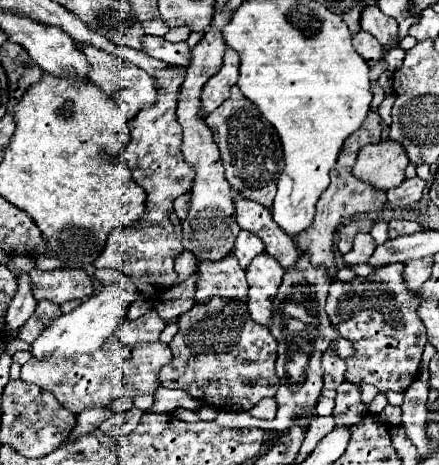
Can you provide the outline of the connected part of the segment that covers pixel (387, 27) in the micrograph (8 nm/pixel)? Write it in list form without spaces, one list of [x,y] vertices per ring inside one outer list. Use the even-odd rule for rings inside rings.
[[[369,6],[361,14],[361,30],[373,34],[383,46],[393,44],[399,36],[397,22],[389,16],[385,16],[377,6]]]

